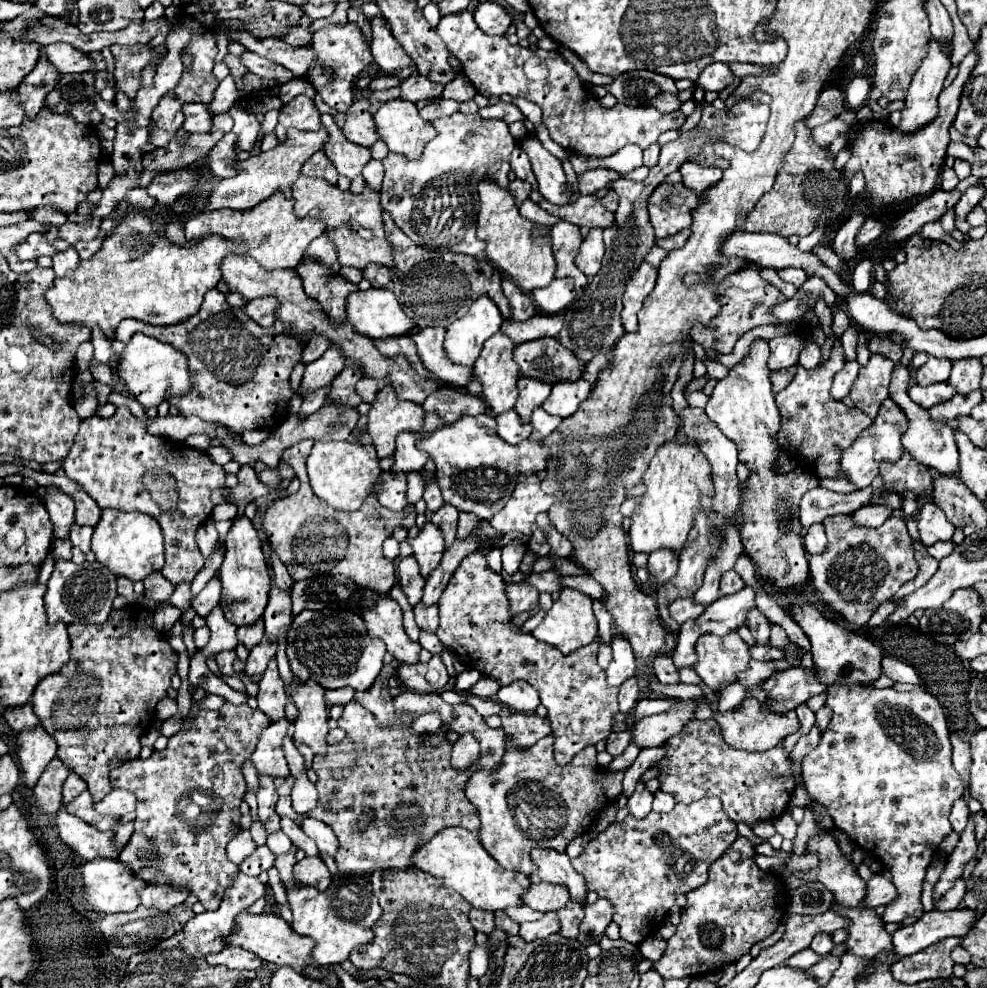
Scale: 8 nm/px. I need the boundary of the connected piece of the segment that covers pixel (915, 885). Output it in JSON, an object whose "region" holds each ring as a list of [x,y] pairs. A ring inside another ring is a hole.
{"region":[[[870,685],[828,687],[826,705],[834,711],[830,725],[822,733],[820,745],[802,761],[804,787],[812,799],[822,803],[836,829],[844,831],[864,851],[878,857],[892,875],[898,897],[886,907],[884,923],[900,923],[908,917],[924,915],[920,893],[938,845],[952,831],[948,821],[952,803],[962,797],[962,781],[950,759],[950,731],[942,705],[926,691],[898,693],[894,689],[874,689]]]}

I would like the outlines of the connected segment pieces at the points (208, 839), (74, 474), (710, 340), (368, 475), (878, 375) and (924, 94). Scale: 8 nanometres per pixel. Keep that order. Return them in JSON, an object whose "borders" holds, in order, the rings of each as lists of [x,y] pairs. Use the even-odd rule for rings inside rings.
{"borders":[[[[194,713],[192,725],[172,735],[164,751],[154,751],[148,759],[132,759],[110,771],[112,787],[128,789],[136,795],[136,829],[120,853],[120,861],[126,863],[136,877],[146,883],[188,885],[192,895],[200,899],[206,911],[216,911],[224,895],[224,887],[236,875],[238,865],[228,861],[226,843],[240,831],[240,803],[246,793],[246,781],[242,775],[242,761],[256,749],[262,731],[226,731],[226,725],[210,725],[210,713]],[[210,813],[210,821],[200,823],[200,817]]],[[[118,407],[116,413],[108,419],[88,417],[80,423],[80,431],[74,439],[72,451],[66,457],[66,477],[78,483],[100,509],[120,509],[120,511],[142,511],[154,517],[164,535],[166,547],[166,563],[162,567],[162,575],[174,585],[180,581],[192,581],[196,573],[204,567],[204,557],[196,545],[196,529],[210,517],[212,503],[210,493],[218,487],[224,487],[226,471],[216,465],[208,453],[200,449],[188,447],[184,441],[176,443],[174,439],[164,439],[150,435],[140,419],[136,419],[128,407]]],[[[754,267],[750,269],[744,269],[744,271],[738,271],[738,273],[732,273],[728,275],[728,279],[722,279],[716,287],[716,299],[720,299],[720,311],[718,315],[712,319],[712,323],[708,325],[702,325],[702,323],[696,323],[692,325],[692,333],[690,337],[694,339],[694,343],[700,343],[706,351],[708,349],[714,349],[716,353],[732,353],[734,351],[734,345],[736,341],[750,329],[758,327],[758,325],[786,325],[790,328],[792,333],[797,332],[801,328],[800,319],[793,320],[791,322],[782,322],[778,320],[770,311],[774,305],[783,303],[787,298],[781,293],[781,291],[768,285]]],[[[316,441],[308,457],[308,475],[314,493],[334,509],[356,511],[368,495],[380,491],[382,469],[372,445],[354,445],[348,441]]],[[[872,353],[868,365],[860,367],[860,373],[852,385],[850,399],[856,409],[864,411],[872,419],[878,413],[878,407],[884,399],[888,399],[888,383],[892,375],[894,363],[880,353]]],[[[930,41],[928,57],[912,77],[912,85],[904,99],[902,119],[896,131],[902,135],[912,135],[938,117],[938,95],[944,87],[950,67],[950,57],[946,57],[940,43]]]]}

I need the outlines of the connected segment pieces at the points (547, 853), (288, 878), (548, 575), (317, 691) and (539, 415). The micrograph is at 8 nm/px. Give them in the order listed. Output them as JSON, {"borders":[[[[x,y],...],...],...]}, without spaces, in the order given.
{"borders":[[[[534,847],[530,851],[530,857],[532,857],[534,865],[538,867],[529,877],[531,883],[540,883],[540,881],[564,883],[564,885],[568,885],[572,899],[578,903],[584,903],[584,897],[586,897],[584,877],[570,865],[570,859],[566,853]]],[[[292,845],[292,848],[288,853],[280,855],[280,857],[276,859],[276,869],[280,871],[280,879],[282,879],[282,883],[284,883],[286,887],[292,887],[292,885],[294,885],[292,870],[297,862],[295,859],[297,850],[298,848],[295,845]]],[[[546,571],[546,573],[534,573],[534,575],[528,575],[524,581],[534,585],[540,593],[542,591],[548,591],[548,593],[554,593],[554,591],[560,591],[560,573],[558,571]]],[[[294,681],[290,689],[290,697],[298,707],[300,715],[296,719],[294,741],[306,743],[316,753],[326,753],[326,735],[328,727],[328,705],[324,701],[326,689],[316,681]]],[[[538,407],[538,409],[532,413],[534,431],[532,431],[530,439],[532,439],[532,441],[542,441],[542,439],[546,439],[560,423],[562,423],[560,417],[554,417],[554,415],[546,413],[542,407]]]]}

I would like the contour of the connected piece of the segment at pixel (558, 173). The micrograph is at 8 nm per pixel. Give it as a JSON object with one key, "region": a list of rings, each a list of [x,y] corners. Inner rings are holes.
{"region":[[[522,137],[518,141],[518,145],[530,157],[530,163],[534,167],[534,173],[538,179],[538,189],[540,189],[542,197],[550,203],[566,205],[570,199],[568,199],[568,195],[564,195],[566,173],[562,169],[562,163],[552,153],[548,153],[536,137]]]}

